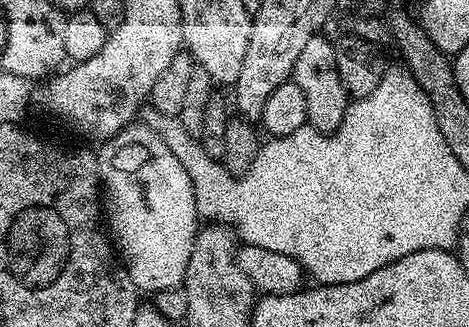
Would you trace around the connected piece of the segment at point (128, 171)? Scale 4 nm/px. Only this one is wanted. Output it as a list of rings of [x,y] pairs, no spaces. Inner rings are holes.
[[[128,126],[125,130],[118,131],[101,150],[98,150],[96,168],[103,193],[104,190],[108,193],[106,226],[129,283],[137,291],[140,289],[149,292],[180,286],[184,281],[190,256],[198,242],[198,215],[194,188],[190,184],[190,176],[186,176],[186,168],[178,164],[178,154],[166,148],[164,141],[151,126]]]

